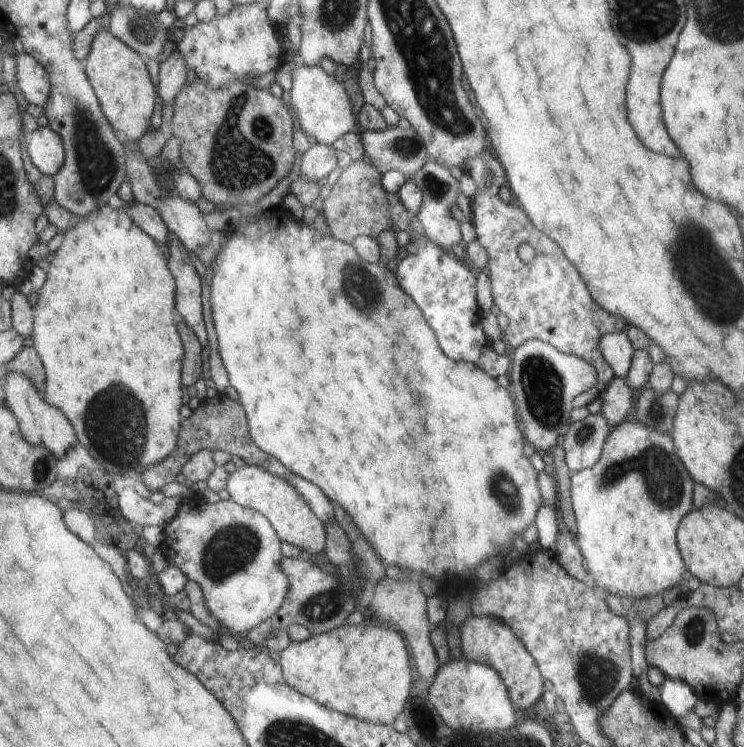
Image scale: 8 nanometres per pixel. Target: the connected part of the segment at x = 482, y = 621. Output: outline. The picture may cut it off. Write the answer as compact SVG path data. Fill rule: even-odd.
M471 614L464 620L460 628L462 635L462 656L473 662L482 662L489 665L490 668L496 669L501 674L502 680L505 681L506 688L509 689L509 698L514 704L518 704L519 711L532 708L538 698L542 696L541 670L538 670L537 662L534 657L525 648L521 638L508 628L502 620L492 618L492 616L475 616Z

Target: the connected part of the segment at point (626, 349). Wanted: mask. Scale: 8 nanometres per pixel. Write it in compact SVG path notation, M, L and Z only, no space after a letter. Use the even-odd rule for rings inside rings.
M626 332L602 334L598 346L602 356L609 362L610 368L613 368L614 376L626 380L630 372L630 362L633 362L632 354L634 354L629 334Z

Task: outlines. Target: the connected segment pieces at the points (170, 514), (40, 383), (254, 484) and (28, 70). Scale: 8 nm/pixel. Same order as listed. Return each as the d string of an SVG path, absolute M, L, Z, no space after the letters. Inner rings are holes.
M127 487L117 496L117 501L121 515L129 523L140 526L164 526L176 516L182 500L166 497L161 503L156 504L140 497L134 488Z
M35 346L24 347L23 351L7 365L11 370L10 373L20 373L27 376L39 388L41 395L46 396L47 370Z
M244 465L229 474L226 490L235 503L264 514L272 522L282 543L288 542L298 546L307 557L323 557L326 544L325 526L288 480L274 476L273 473L256 465Z
M20 52L17 60L18 77L25 98L34 105L46 108L53 95L50 74L32 54Z

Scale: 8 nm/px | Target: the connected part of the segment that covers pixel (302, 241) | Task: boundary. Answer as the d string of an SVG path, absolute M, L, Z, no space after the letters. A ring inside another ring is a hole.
M284 206L270 211L260 210L256 215L243 216L238 222L228 227L226 243L212 260L215 263L210 300L220 356L232 388L240 394L238 398L245 408L249 435L258 448L269 456L278 456L280 463L293 474L314 482L326 497L330 496L332 503L342 504L390 572L394 572L394 566L400 566L402 570L432 580L466 580L466 572L472 572L472 568L480 566L484 560L506 554L514 546L516 536L534 524L538 506L544 506L536 488L536 470L528 464L528 458L522 452L524 440L508 392L477 365L456 364L442 354L420 308L385 264L365 262L352 245L330 234L323 236L314 230L312 223L298 222ZM506 480L516 486L518 500L514 500L514 504L506 504L506 496L498 496Z

